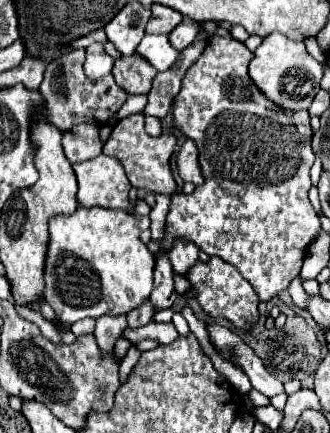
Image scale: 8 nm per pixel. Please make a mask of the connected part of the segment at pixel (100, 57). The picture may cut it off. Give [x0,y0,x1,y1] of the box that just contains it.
[83,43,113,81]

